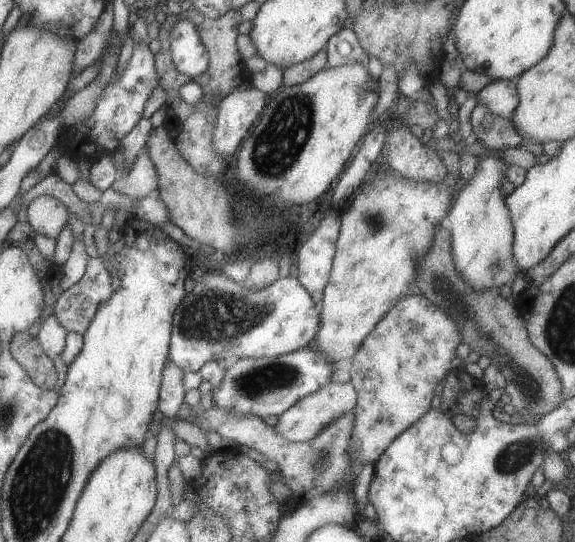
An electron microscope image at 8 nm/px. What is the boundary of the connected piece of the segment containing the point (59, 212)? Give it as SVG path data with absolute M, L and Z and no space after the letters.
M51 195L37 197L27 206L29 224L37 234L57 238L70 212L58 198Z

